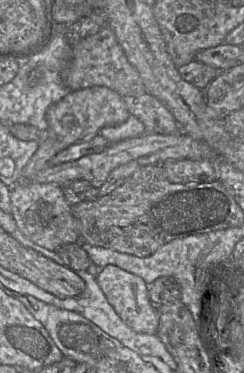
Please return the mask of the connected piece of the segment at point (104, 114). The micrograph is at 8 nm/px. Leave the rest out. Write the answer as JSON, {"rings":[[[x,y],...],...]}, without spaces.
{"rings":[[[93,86],[71,91],[47,109],[45,115],[48,123],[47,138],[40,144],[38,150],[24,167],[21,180],[26,180],[43,170],[60,151],[72,144],[91,139],[106,126],[116,126],[124,123],[129,116],[130,113],[123,97],[108,87]]]}

